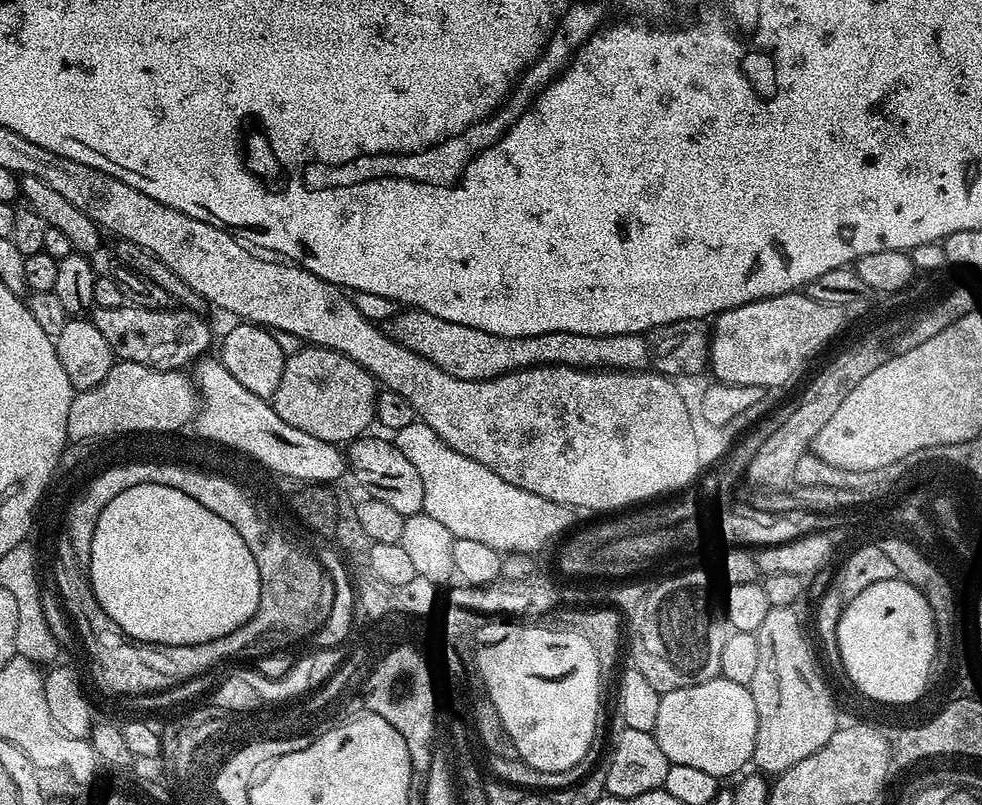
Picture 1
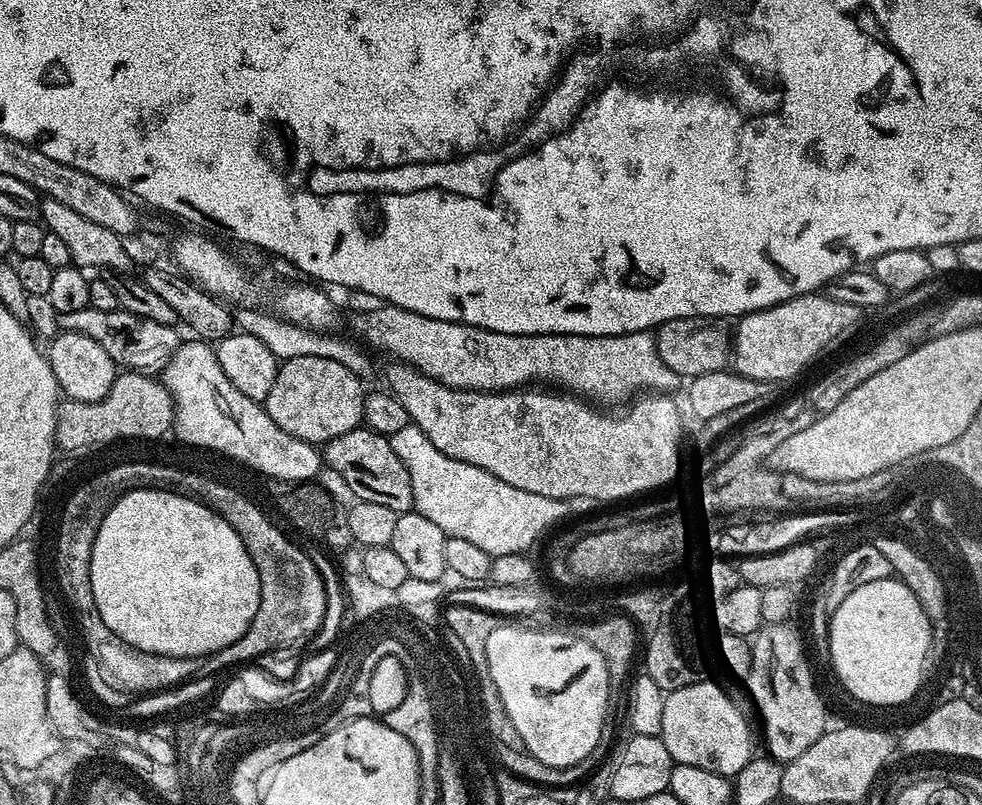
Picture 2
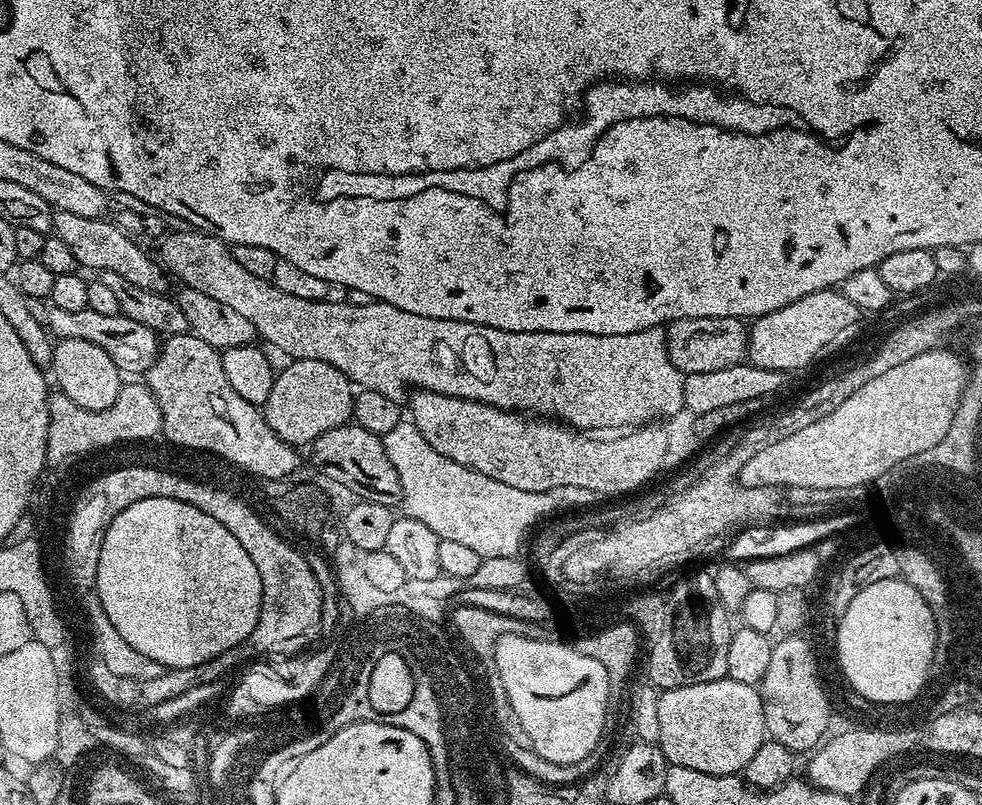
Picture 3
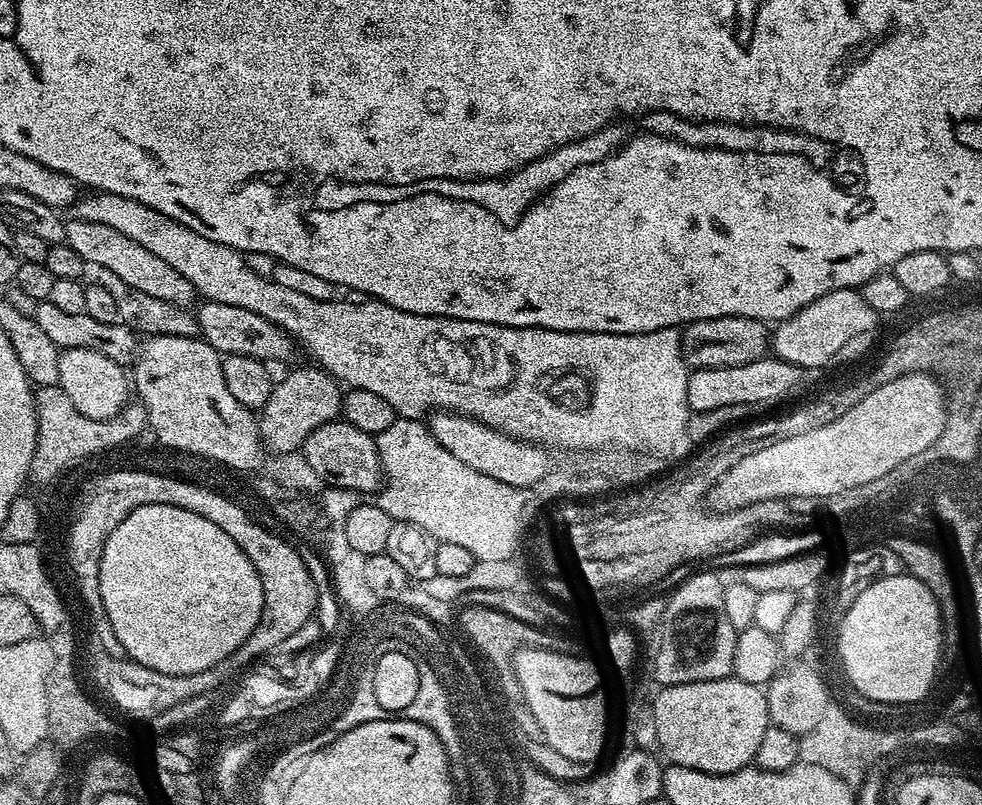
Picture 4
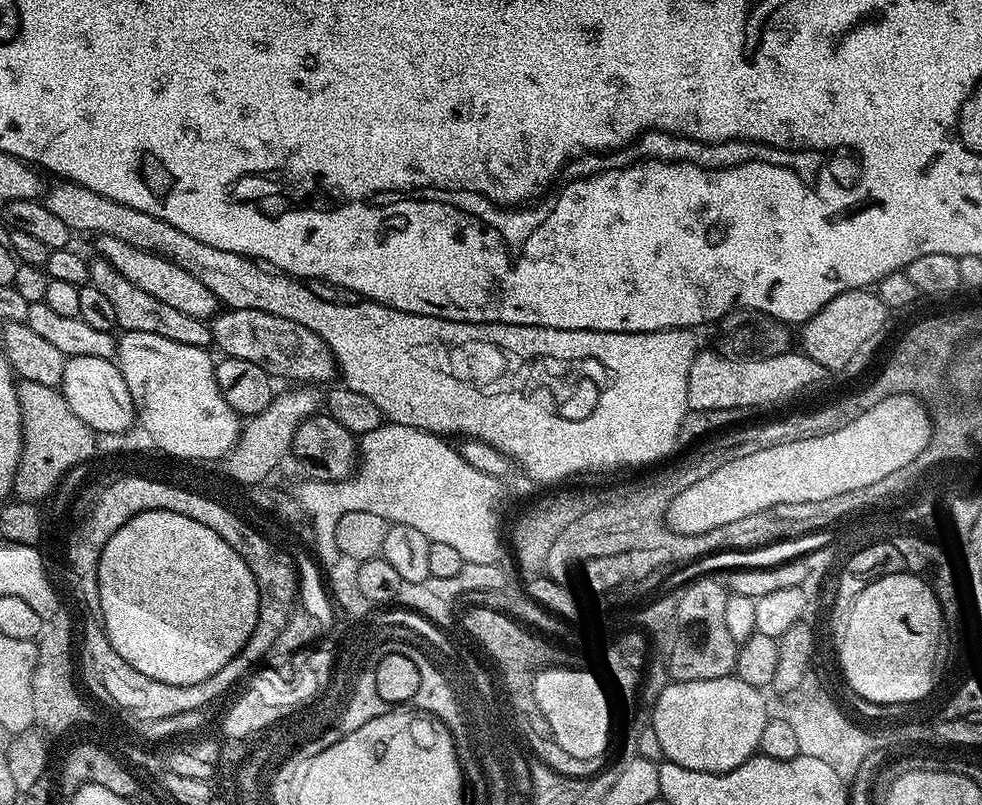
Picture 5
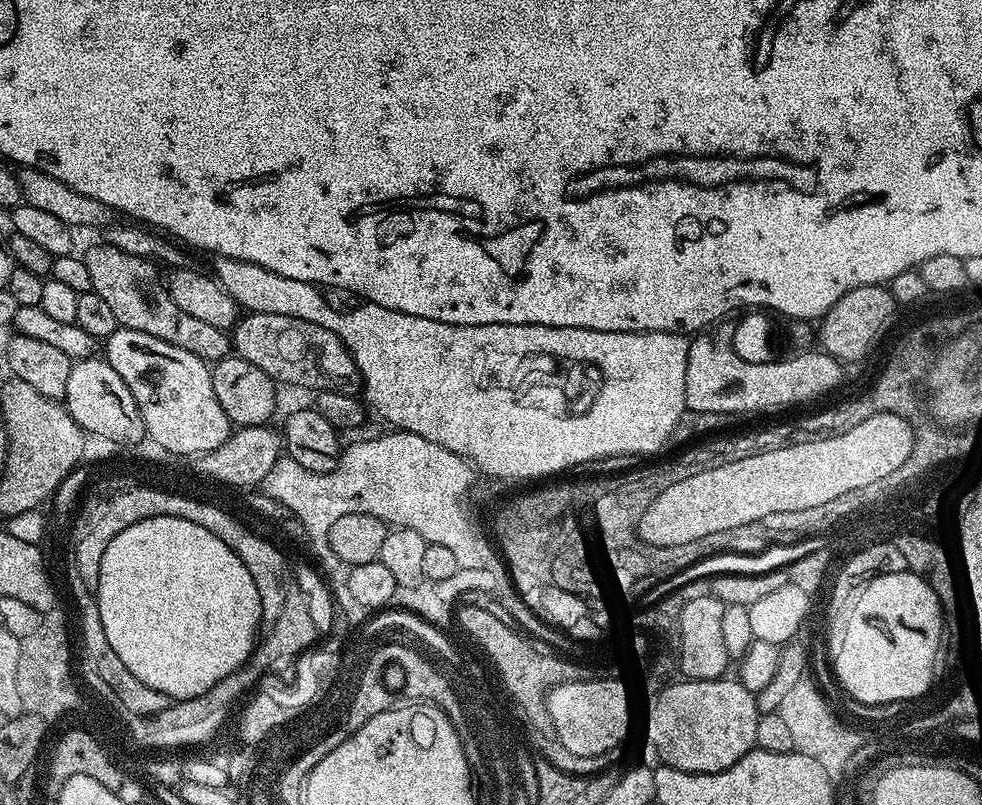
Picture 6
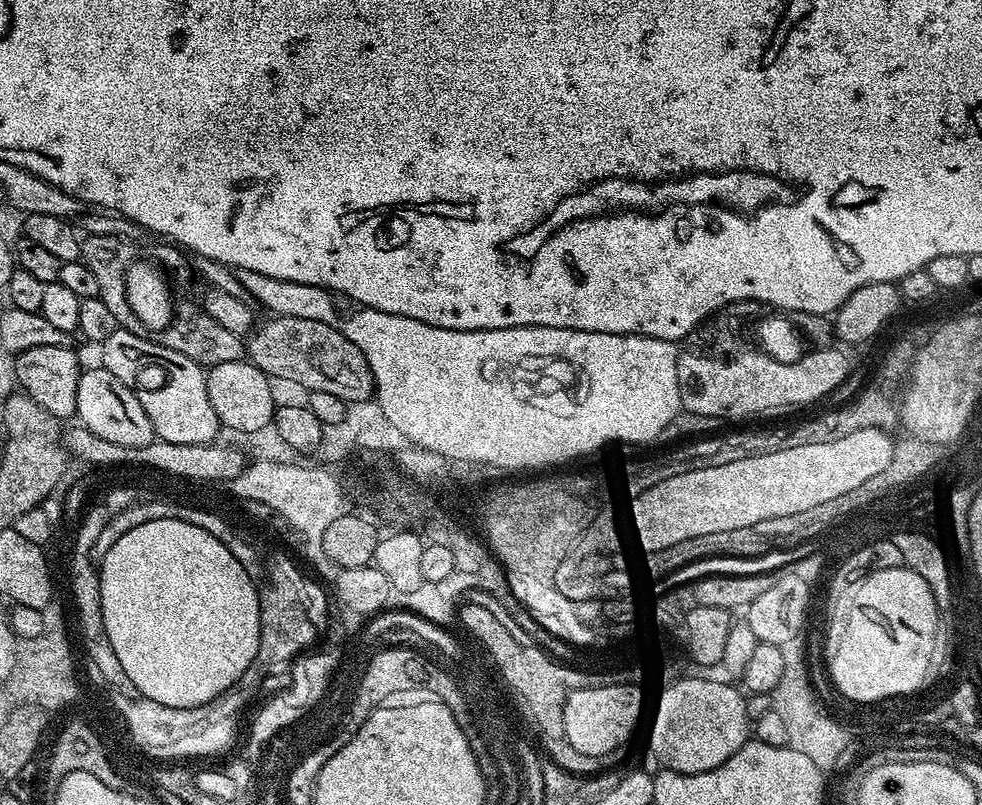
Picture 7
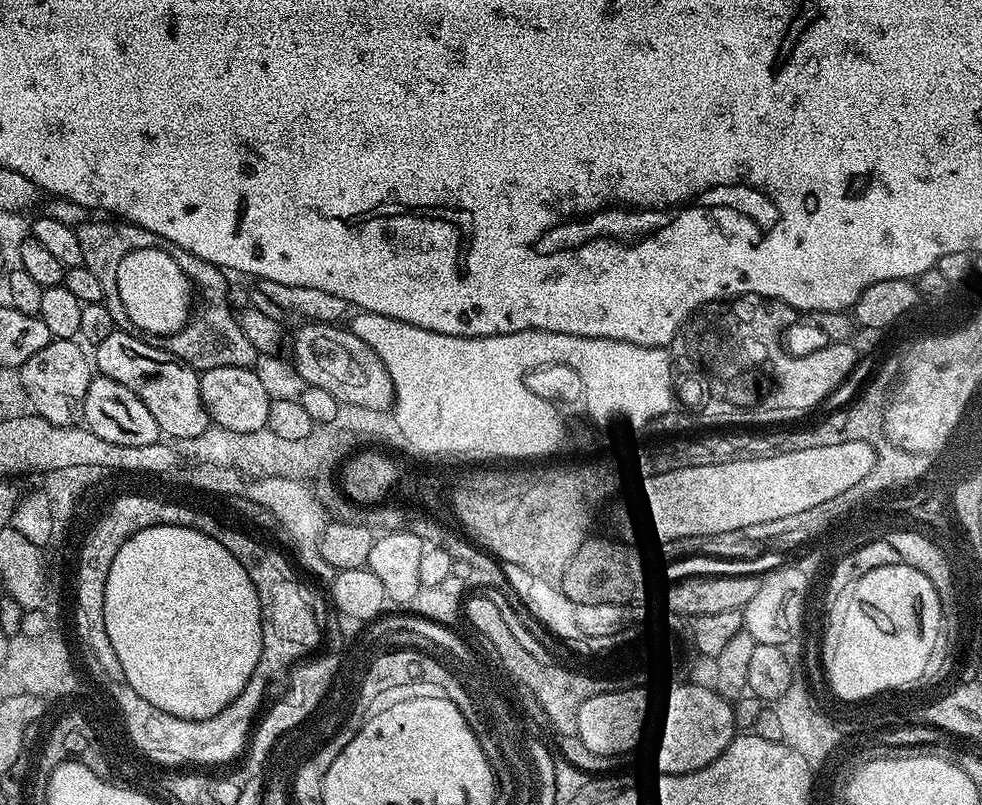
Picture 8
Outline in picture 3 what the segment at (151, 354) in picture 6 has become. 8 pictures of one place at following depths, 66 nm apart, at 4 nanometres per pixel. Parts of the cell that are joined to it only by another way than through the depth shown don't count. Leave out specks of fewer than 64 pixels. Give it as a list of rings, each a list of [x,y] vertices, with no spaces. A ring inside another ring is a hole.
[[[193,334],[169,336],[163,341],[160,354],[148,367],[146,383],[154,395],[160,396],[164,407],[165,425],[172,439],[184,444],[213,448],[240,461],[248,468],[278,476],[293,465],[295,447],[278,438],[257,405],[246,402],[230,390],[222,370],[220,352]]]

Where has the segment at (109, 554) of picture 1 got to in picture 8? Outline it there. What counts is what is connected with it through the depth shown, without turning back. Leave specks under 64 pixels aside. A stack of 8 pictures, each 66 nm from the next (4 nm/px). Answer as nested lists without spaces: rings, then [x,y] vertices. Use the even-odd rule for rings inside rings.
[[[150,526],[146,530],[134,534],[120,547],[118,554],[114,554],[113,564],[115,568],[112,568],[111,580],[109,580],[108,583],[108,631],[111,632],[112,643],[116,645],[116,651],[119,652],[120,659],[124,662],[124,668],[127,669],[128,679],[132,680],[132,684],[135,684],[132,692],[141,695],[142,698],[146,698],[147,702],[152,702],[154,706],[158,706],[160,710],[166,711],[167,714],[176,715],[180,717],[180,719],[200,721],[209,719],[211,716],[216,716],[228,703],[232,703],[238,698],[238,694],[244,689],[246,682],[254,674],[254,670],[258,666],[258,658],[264,655],[264,635],[262,634],[262,622],[264,620],[260,617],[260,595],[256,593],[256,587],[250,576],[245,575],[245,572],[241,572],[240,565],[232,560],[230,550],[226,550],[226,546],[222,546],[222,542],[218,542],[210,534],[199,532],[193,528],[187,528],[186,526]]]

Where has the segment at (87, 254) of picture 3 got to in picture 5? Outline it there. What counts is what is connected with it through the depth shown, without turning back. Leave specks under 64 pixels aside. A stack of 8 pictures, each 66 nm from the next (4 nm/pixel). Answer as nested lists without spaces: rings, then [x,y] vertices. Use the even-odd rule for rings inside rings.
[[[97,236],[93,242],[97,250],[96,254],[101,259],[110,262],[127,281],[133,282],[139,289],[158,298],[160,302],[199,320],[211,319],[219,311],[220,303],[217,297],[198,278],[182,270],[177,263],[130,246],[129,243],[122,242],[120,238]]]

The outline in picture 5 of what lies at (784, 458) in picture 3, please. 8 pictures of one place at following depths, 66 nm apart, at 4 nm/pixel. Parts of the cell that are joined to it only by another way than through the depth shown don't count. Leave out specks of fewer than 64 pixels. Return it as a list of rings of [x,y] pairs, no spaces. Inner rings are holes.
[[[899,395],[892,397],[884,397],[875,404],[869,406],[864,412],[859,412],[850,422],[846,422],[846,426],[842,426],[842,430],[834,430],[834,434],[822,434],[818,438],[802,438],[802,442],[786,442],[782,446],[770,446],[763,448],[758,453],[744,454],[742,458],[726,462],[724,466],[719,467],[714,473],[709,474],[706,478],[702,478],[700,482],[694,483],[688,489],[682,490],[680,494],[669,504],[666,513],[666,524],[669,529],[678,535],[696,535],[702,534],[704,531],[718,530],[718,526],[730,526],[730,522],[738,522],[738,518],[746,518],[750,514],[758,514],[762,512],[766,506],[778,506],[779,504],[798,504],[806,502],[822,502],[826,498],[834,498],[841,496],[847,492],[854,490],[862,490],[866,486],[874,486],[875,482],[881,481],[882,478],[889,477],[894,470],[901,469],[902,466],[911,462],[922,452],[926,446],[931,430],[931,417],[927,407],[914,395]]]

